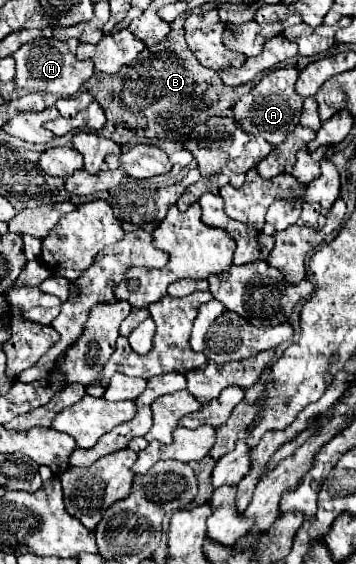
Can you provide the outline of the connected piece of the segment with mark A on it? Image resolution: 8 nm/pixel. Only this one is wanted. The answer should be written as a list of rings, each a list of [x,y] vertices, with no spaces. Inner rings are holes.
[[[287,65],[281,69],[269,71],[247,95],[243,95],[235,107],[233,107],[233,117],[241,123],[243,131],[263,137],[269,141],[273,147],[285,141],[285,137],[293,131],[293,127],[299,123],[301,117],[301,107],[303,107],[303,97],[295,93],[295,81],[297,81],[297,67]]]

